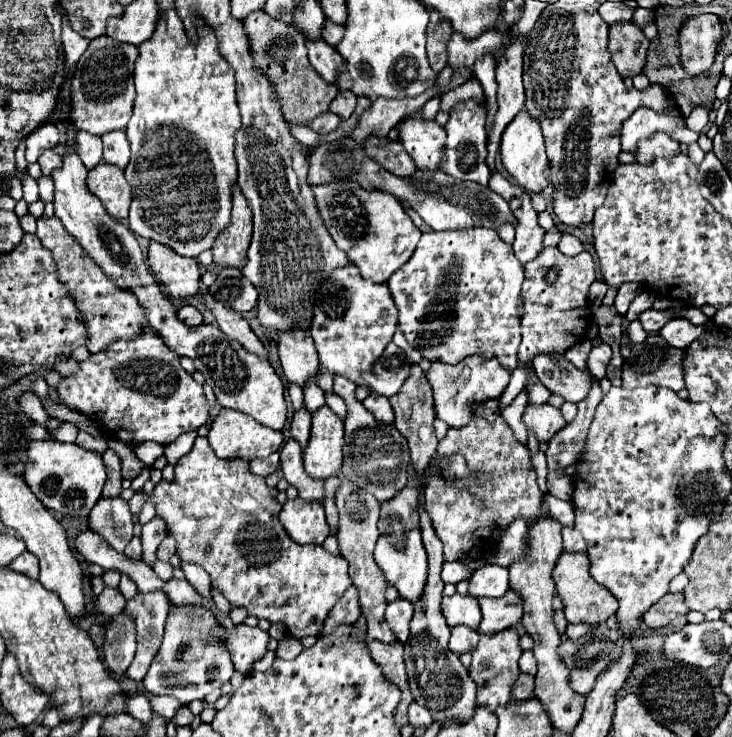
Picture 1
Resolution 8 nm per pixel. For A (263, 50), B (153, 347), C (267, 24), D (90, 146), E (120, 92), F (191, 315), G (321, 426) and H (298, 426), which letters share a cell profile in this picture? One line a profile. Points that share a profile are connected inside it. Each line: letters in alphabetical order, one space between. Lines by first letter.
A C
B
D
E
F
G
H

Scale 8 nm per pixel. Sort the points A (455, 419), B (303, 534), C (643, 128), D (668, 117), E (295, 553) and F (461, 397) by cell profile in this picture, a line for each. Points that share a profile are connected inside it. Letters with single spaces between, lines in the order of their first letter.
A F
B
C D
E

